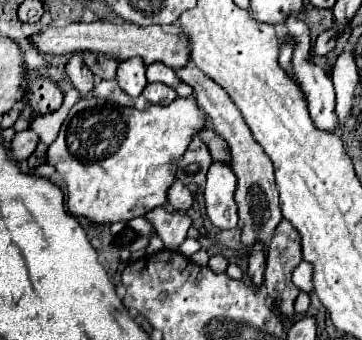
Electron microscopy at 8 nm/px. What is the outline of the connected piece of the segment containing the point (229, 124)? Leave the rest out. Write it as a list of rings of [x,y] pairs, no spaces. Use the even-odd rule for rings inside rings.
[[[190,63],[184,69],[178,69],[176,75],[184,83],[190,83],[190,87],[194,89],[196,101],[198,101],[198,109],[208,117],[208,121],[212,121],[214,131],[218,131],[218,135],[230,147],[230,153],[232,153],[230,167],[238,179],[236,205],[238,205],[238,217],[242,225],[242,245],[252,249],[256,243],[264,243],[264,245],[270,243],[278,223],[284,219],[278,207],[278,189],[274,183],[272,163],[268,161],[264,149],[254,141],[244,117],[240,115],[236,105],[230,101],[228,93],[218,83],[214,83],[210,77],[206,77],[206,73],[202,73],[196,65],[190,65]]]

